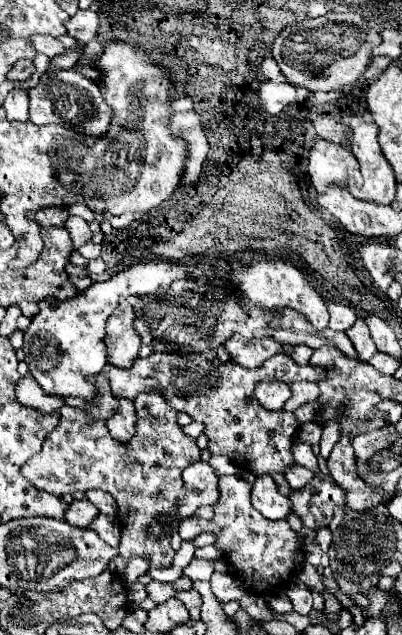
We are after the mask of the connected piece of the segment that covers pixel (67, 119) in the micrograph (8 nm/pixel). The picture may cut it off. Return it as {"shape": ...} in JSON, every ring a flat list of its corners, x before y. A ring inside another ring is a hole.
{"shape":[[61,70,61,72,45,72,41,76,41,82,29,90,29,118,33,124,61,124,65,128,71,128,77,134,91,136,91,138,103,138,109,130,113,110,103,100,101,90,95,82,87,80,77,70]]}

